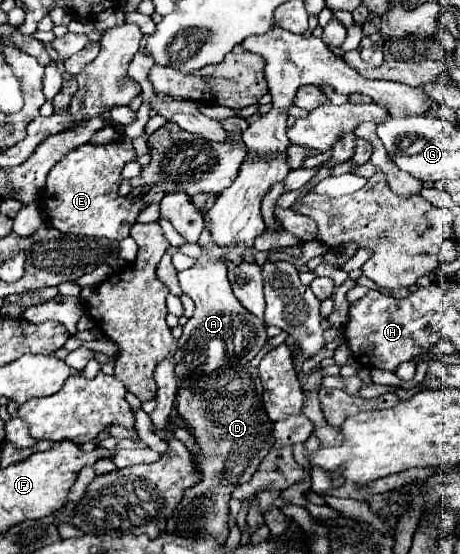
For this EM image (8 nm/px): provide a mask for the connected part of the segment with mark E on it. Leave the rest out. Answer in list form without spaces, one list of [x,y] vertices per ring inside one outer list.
[[[121,137],[115,143],[109,145],[91,145],[85,143],[81,147],[77,147],[75,151],[67,153],[47,175],[47,185],[41,191],[39,203],[41,209],[45,211],[47,221],[51,223],[51,227],[55,227],[61,233],[75,233],[75,235],[91,235],[91,237],[107,237],[111,241],[121,241],[125,237],[129,237],[129,229],[135,225],[135,217],[139,215],[143,201],[129,201],[129,197],[121,197],[119,191],[119,183],[121,183],[121,169],[127,161],[137,159],[131,139],[129,137]]]

